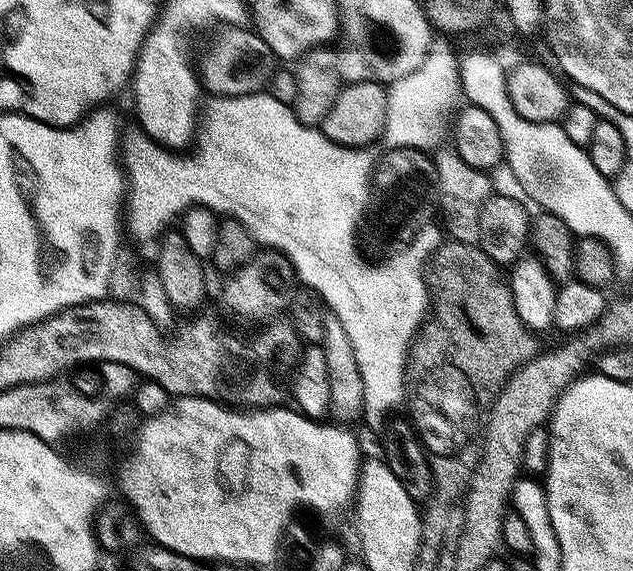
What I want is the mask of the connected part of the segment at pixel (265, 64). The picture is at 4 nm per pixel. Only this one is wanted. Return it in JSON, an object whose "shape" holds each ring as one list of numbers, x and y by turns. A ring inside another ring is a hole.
{"shape":[[222,27,197,62,200,85,208,95,219,98,240,98,264,93,279,69,279,59,265,40,248,27]]}

